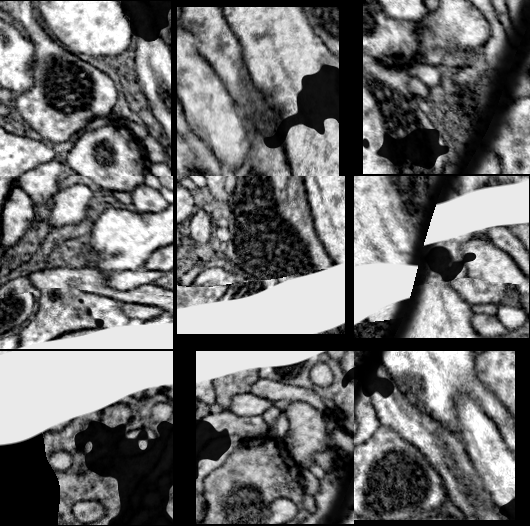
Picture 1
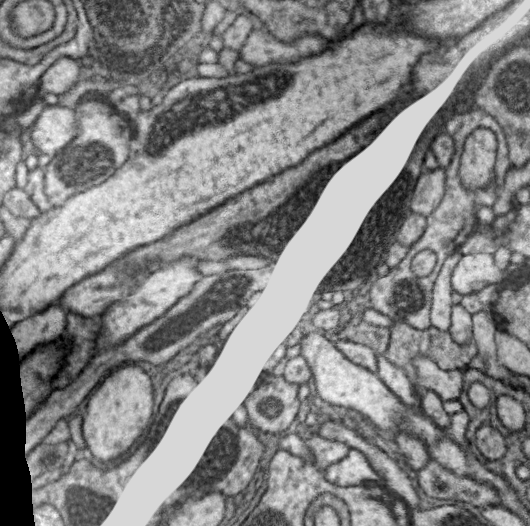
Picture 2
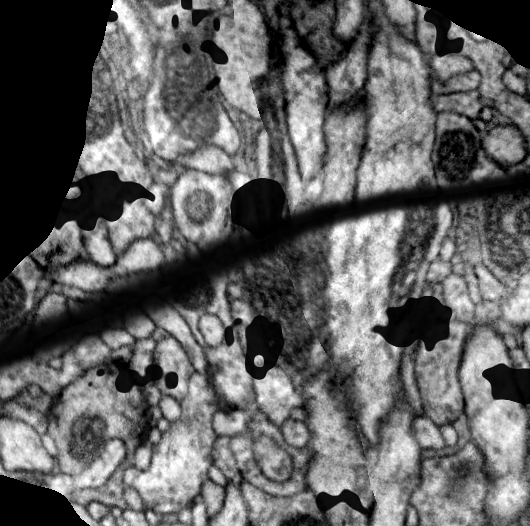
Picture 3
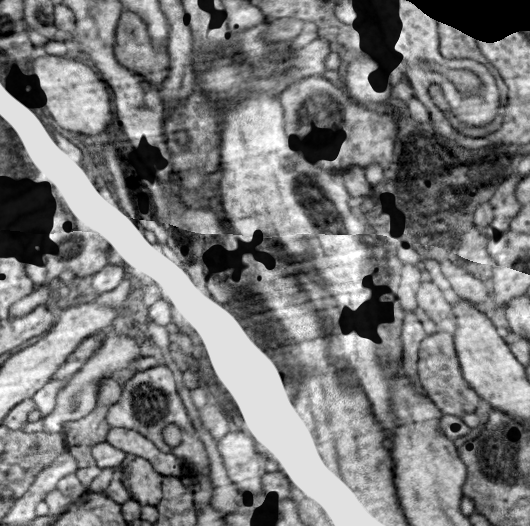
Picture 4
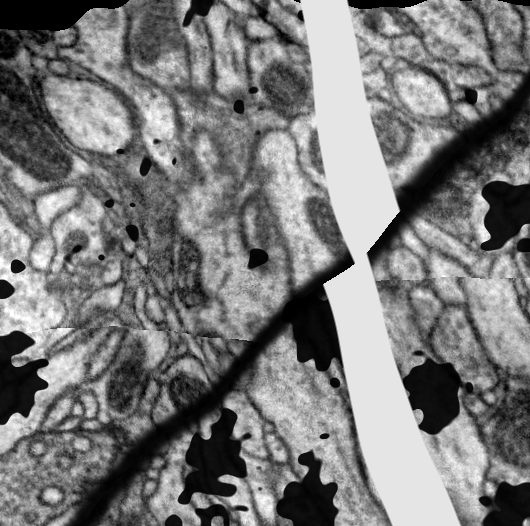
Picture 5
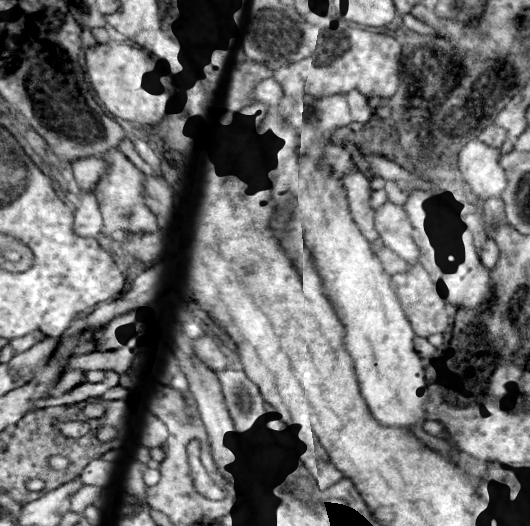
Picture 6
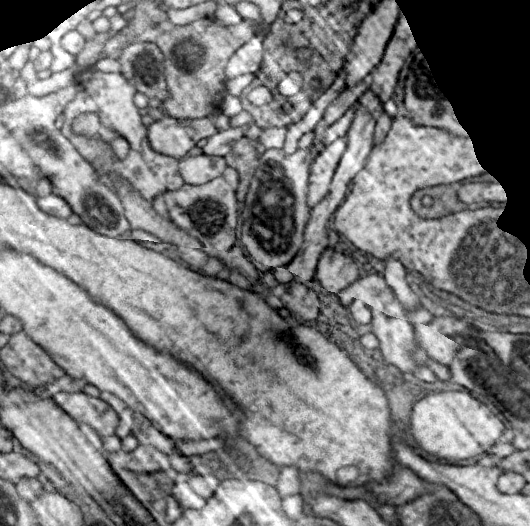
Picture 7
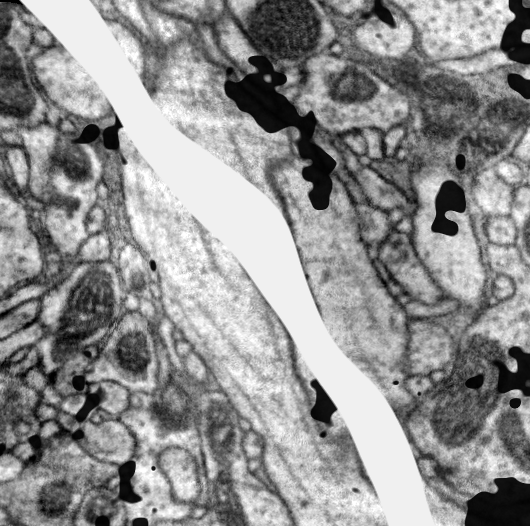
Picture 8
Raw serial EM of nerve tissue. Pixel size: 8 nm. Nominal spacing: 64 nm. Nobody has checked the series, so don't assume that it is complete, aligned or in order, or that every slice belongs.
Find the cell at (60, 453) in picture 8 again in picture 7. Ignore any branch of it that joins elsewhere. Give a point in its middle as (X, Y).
(196, 54)

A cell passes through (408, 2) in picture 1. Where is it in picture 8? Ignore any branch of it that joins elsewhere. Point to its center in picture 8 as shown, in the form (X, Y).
(386, 35)

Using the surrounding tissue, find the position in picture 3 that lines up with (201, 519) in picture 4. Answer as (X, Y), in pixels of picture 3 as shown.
(219, 436)

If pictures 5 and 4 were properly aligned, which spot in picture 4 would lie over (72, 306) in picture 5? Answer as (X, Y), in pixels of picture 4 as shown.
(64, 312)

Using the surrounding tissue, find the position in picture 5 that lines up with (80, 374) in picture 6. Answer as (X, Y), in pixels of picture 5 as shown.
(61, 405)

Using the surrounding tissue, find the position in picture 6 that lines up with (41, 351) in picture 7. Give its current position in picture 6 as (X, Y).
(407, 309)

